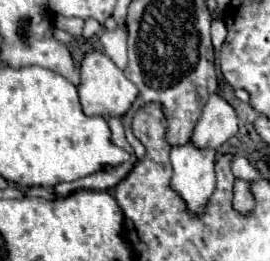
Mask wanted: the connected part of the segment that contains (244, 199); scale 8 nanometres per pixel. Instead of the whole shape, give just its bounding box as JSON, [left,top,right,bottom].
[233,180,253,214]

